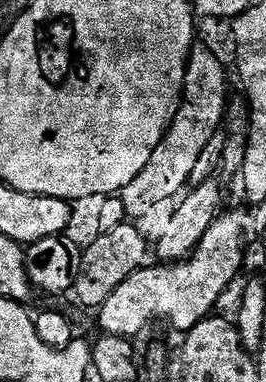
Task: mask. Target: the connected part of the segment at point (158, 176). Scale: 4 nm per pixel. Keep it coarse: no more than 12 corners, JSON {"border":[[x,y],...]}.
{"border":[[194,46],[175,121],[119,193],[130,220],[189,187],[225,122],[227,68]]}

